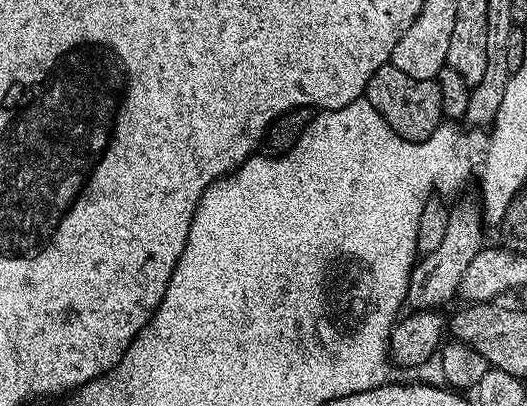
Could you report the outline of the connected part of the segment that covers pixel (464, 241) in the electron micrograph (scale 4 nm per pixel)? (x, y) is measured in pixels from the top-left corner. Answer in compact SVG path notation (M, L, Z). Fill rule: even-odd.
M472 203L453 206L448 213L446 234L442 237L438 249L423 256L412 268L412 276L408 279L407 306L418 311L430 311L443 308L443 303L450 302L454 297L457 298L462 273L466 273L470 261L474 261L474 257L485 243L484 223L480 220L479 209Z

